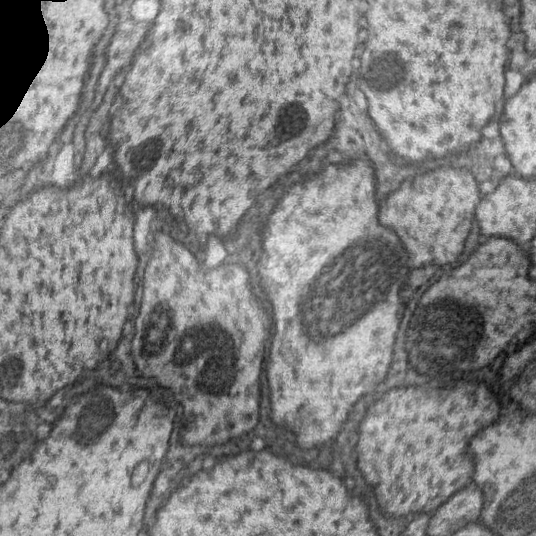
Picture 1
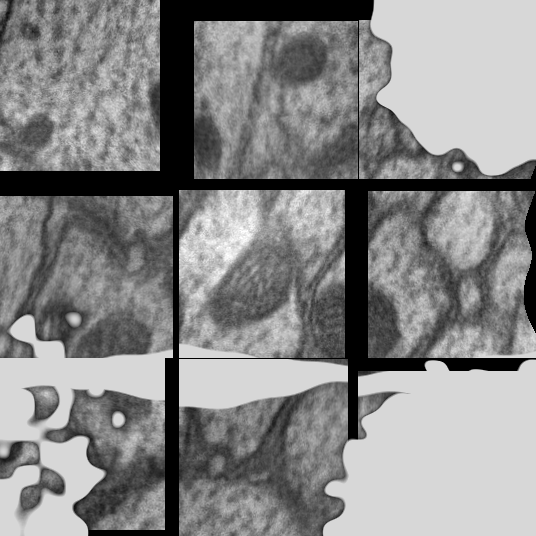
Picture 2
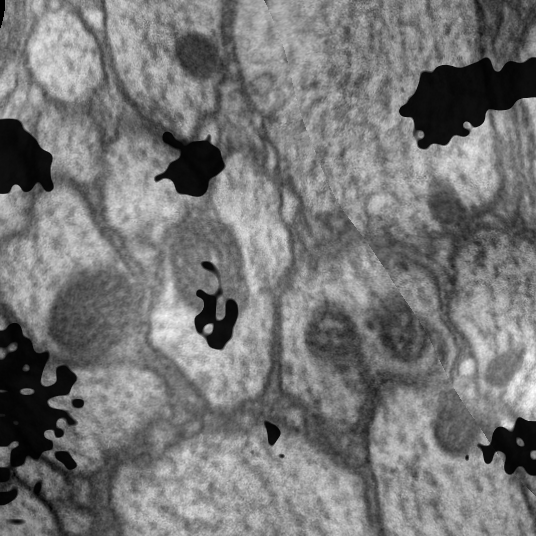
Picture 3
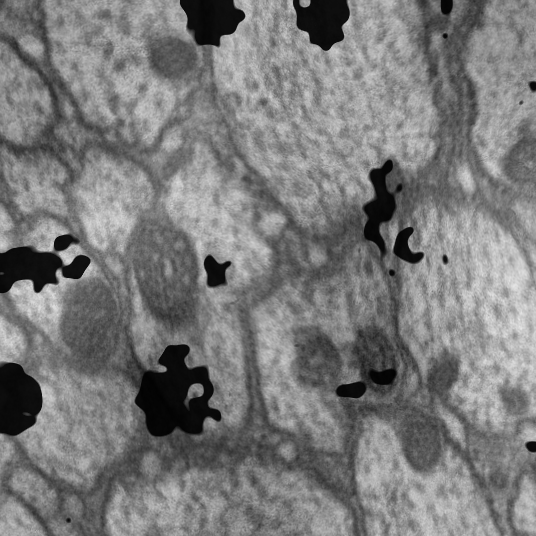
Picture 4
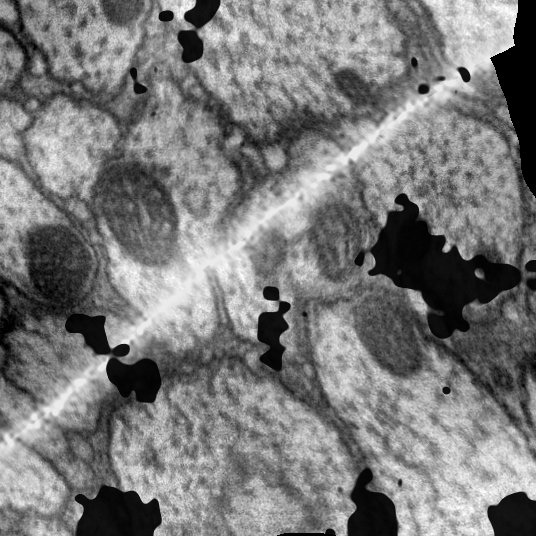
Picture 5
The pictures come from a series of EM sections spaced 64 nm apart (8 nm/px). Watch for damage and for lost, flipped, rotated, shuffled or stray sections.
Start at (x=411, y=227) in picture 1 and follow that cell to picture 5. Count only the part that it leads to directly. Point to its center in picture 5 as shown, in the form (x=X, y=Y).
(x=68, y=141)

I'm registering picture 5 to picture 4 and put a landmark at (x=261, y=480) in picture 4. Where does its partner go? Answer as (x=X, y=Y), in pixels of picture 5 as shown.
(x=235, y=391)

